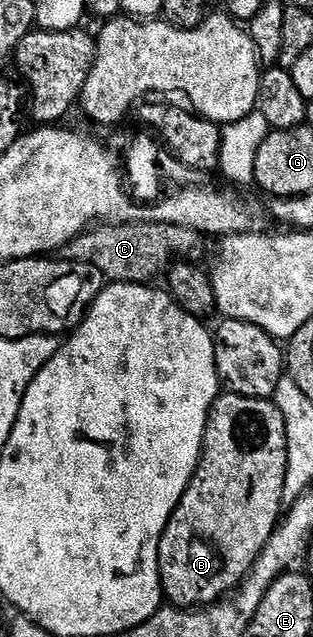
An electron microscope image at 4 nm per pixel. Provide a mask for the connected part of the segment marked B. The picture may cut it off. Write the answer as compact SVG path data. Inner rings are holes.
M223 391L210 408L202 439L202 456L194 477L188 482L184 498L180 498L160 538L158 569L162 594L173 607L193 610L214 604L242 583L283 515L282 495L287 470L288 434L284 414L280 414L273 399L257 400Z

